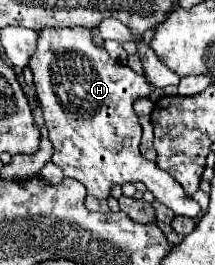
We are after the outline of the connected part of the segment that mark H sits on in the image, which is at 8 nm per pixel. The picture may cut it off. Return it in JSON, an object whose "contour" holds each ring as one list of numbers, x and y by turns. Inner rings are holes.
{"contour":[[85,27,41,29,29,69,39,91,45,127,55,147,51,161,63,169,65,177,81,181,87,193,97,199,109,199,111,185,141,181,175,215,199,217,197,201,187,197,169,173,139,153,141,125,133,103,141,97,151,97,153,87,145,75,113,61,105,47,93,43,93,35]]}

